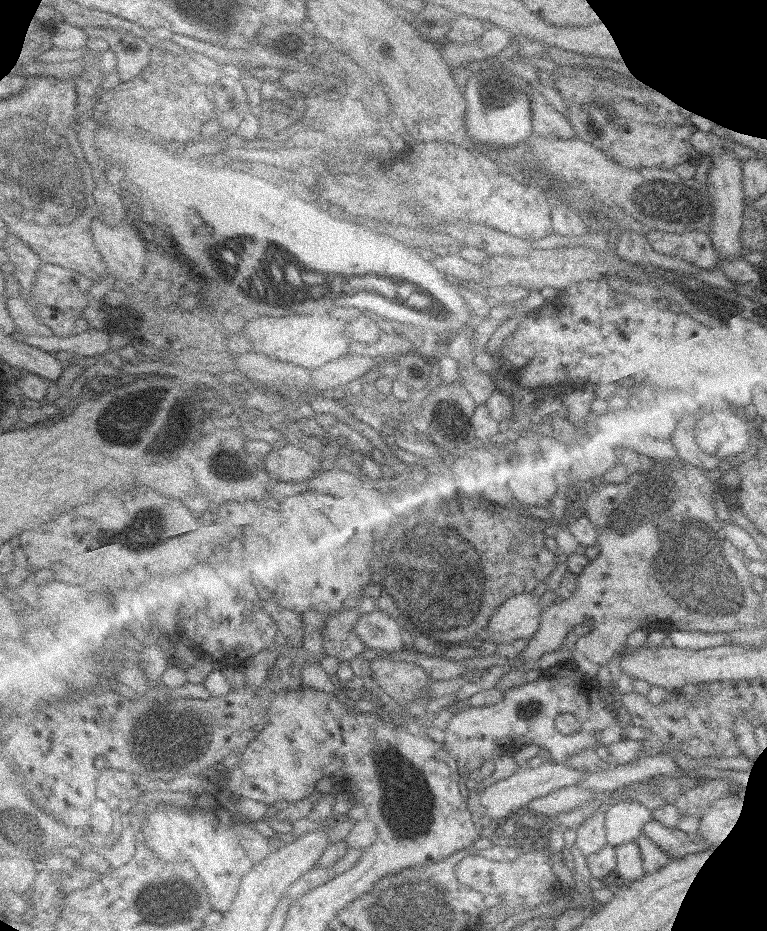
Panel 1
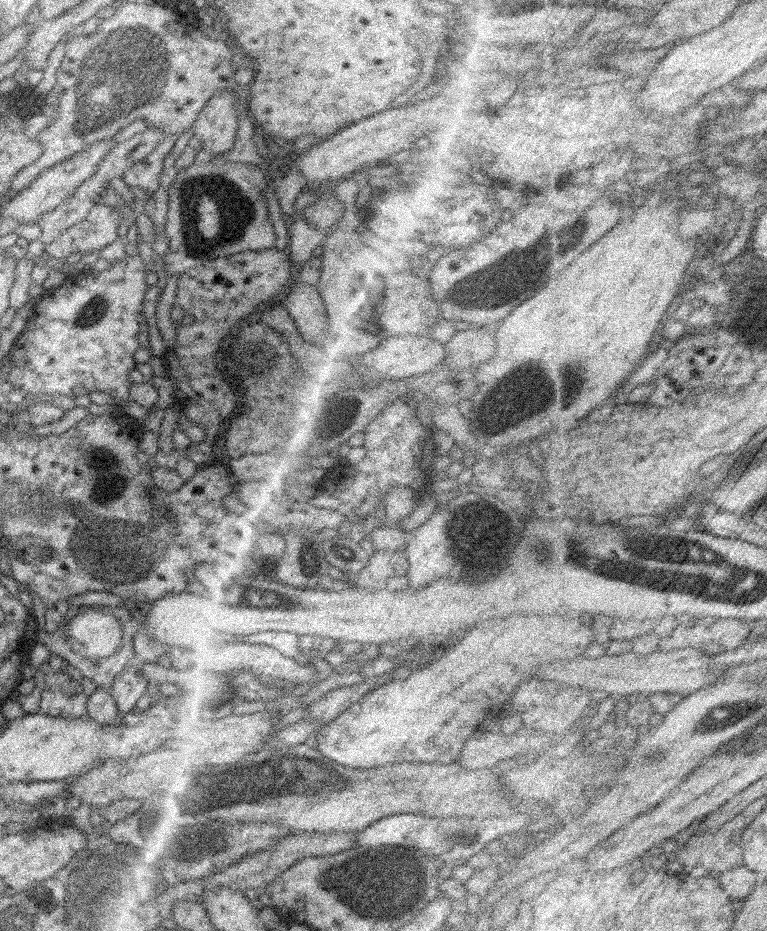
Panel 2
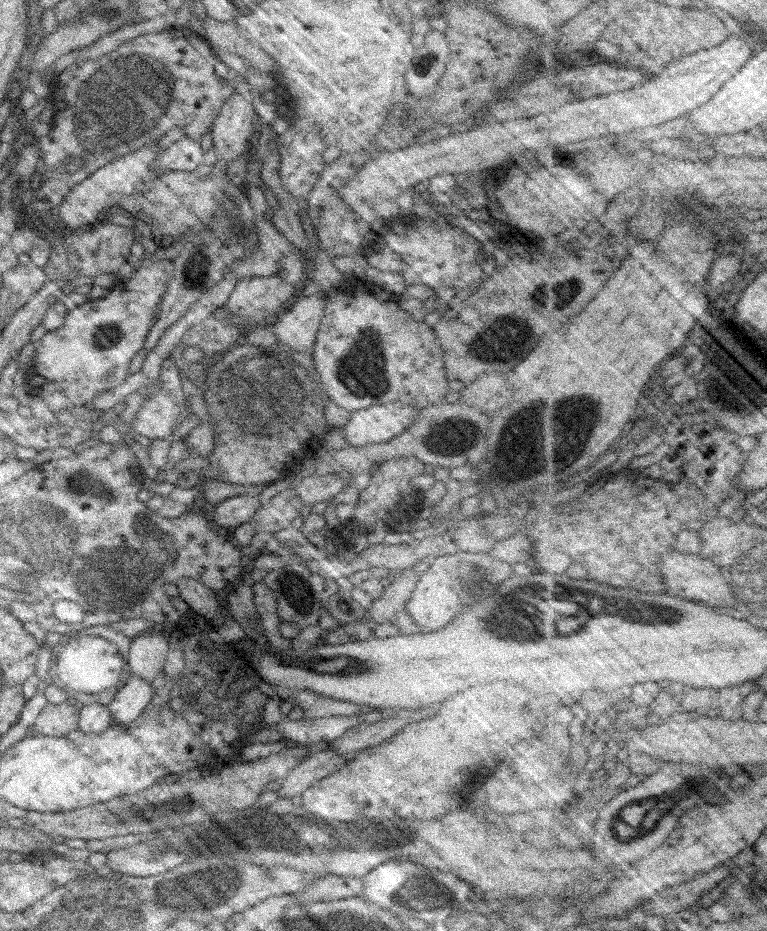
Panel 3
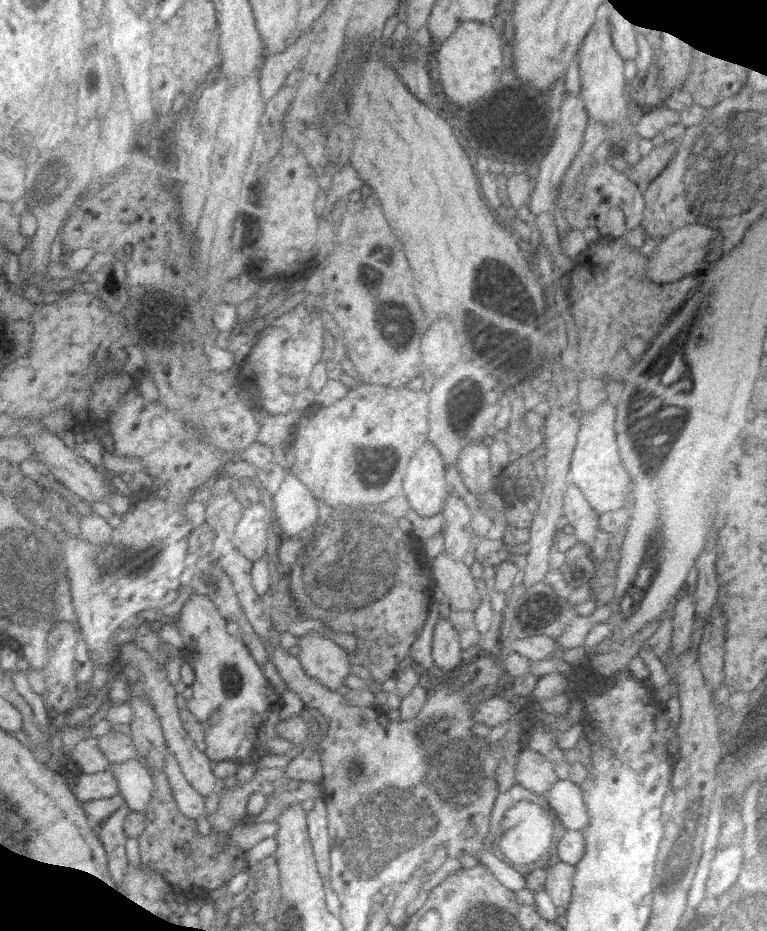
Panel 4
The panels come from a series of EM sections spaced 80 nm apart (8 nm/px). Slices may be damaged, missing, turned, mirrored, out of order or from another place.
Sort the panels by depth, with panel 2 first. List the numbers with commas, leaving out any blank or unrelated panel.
2, 3, 4, 1

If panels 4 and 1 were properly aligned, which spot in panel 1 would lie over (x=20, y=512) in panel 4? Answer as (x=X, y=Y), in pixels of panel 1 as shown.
(x=346, y=899)

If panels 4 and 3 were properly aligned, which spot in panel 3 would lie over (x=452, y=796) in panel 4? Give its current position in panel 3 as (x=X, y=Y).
(x=94, y=582)

